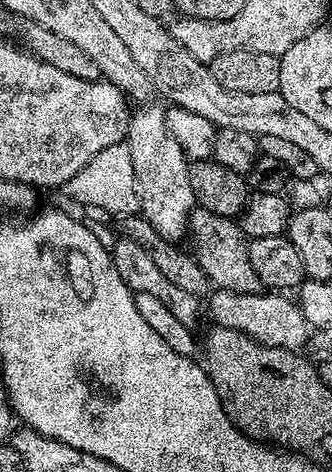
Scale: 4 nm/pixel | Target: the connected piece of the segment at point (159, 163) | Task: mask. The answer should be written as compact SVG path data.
M142 103L130 113L130 124L124 142L132 153L132 169L136 177L137 210L151 223L156 233L171 241L185 240L188 235L188 216L196 204L188 160L176 137L166 124L165 110L154 103Z

